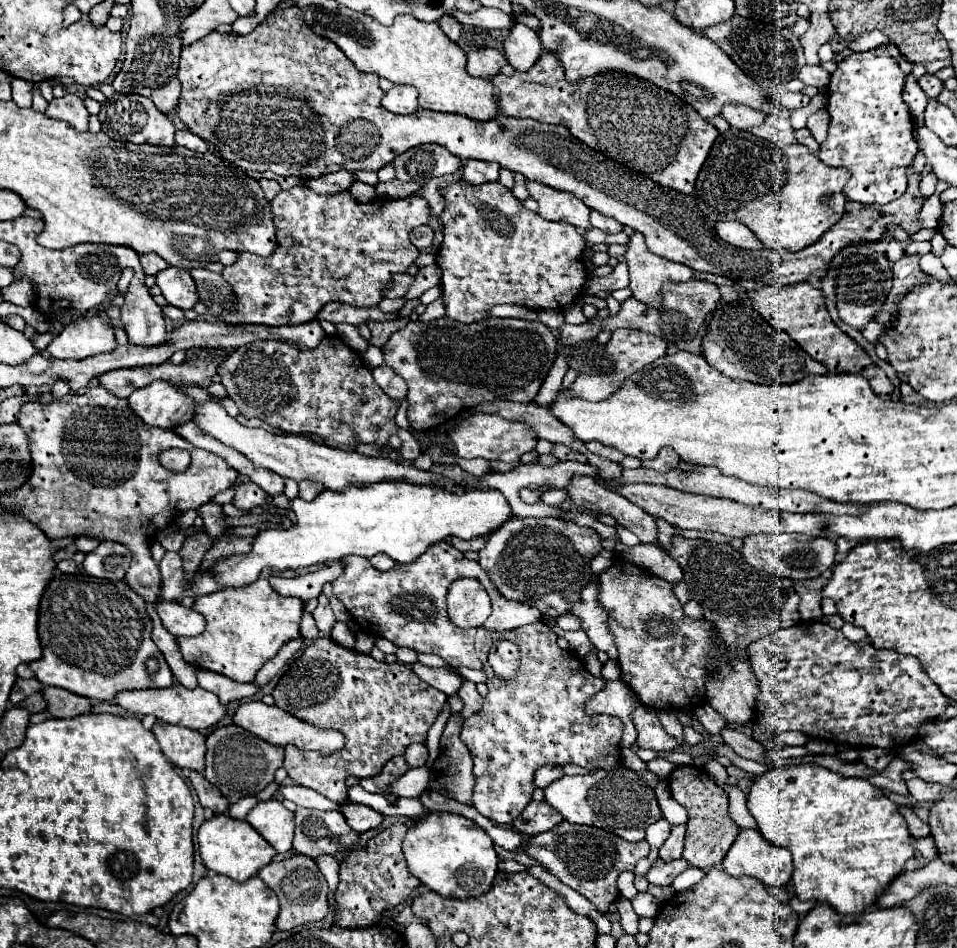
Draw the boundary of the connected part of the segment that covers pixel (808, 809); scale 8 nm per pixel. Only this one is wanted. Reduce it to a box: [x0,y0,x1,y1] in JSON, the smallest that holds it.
[747,765,915,915]

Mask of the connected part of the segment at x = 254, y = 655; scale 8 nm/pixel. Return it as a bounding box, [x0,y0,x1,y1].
[177,571,303,683]

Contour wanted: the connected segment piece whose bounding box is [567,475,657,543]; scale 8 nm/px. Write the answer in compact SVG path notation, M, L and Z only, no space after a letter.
M583 477L569 487L569 497L575 505L591 509L595 513L607 513L617 519L623 527L633 531L641 543L657 543L657 521L651 513L631 503L617 491L605 489L595 483L593 477Z

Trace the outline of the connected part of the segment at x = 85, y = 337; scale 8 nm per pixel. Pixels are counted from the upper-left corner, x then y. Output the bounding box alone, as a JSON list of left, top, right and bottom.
[47,317,117,359]

